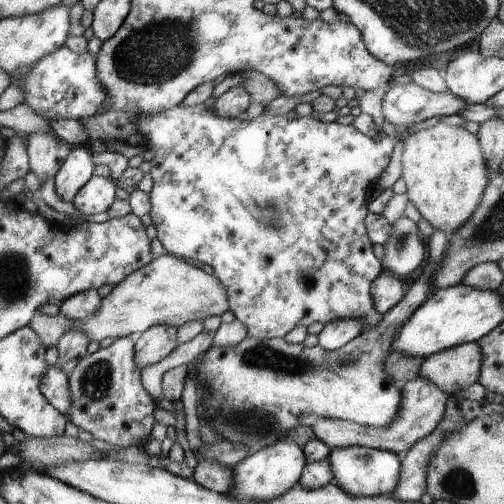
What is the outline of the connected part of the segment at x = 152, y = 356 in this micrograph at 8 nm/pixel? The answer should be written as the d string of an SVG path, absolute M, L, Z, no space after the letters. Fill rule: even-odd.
M164 325L151 326L135 337L135 363L140 369L152 366L166 358L177 345L176 328Z

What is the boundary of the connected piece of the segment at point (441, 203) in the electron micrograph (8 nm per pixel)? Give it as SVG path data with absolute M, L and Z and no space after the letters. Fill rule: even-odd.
M438 123L433 127L412 133L404 140L404 151L401 159L401 176L407 186L407 196L434 230L444 231L449 239L454 231L470 220L492 180L485 160L479 137L468 132L464 127L455 127Z

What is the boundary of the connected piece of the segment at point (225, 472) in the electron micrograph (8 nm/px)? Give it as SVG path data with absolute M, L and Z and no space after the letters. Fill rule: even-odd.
M202 459L193 470L192 480L211 491L228 493L233 481L233 467Z

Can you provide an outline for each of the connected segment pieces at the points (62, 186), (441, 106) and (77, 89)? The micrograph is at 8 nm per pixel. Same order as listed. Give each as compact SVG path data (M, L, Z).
M85 146L74 148L56 176L57 194L62 199L74 203L78 193L96 175L96 169L92 151Z
M412 82L388 89L382 100L385 120L397 129L434 117L459 114L468 103L450 92L430 92Z
M68 46L62 47L54 54L48 55L42 59L35 67L24 77L18 76L25 82L24 88L27 92L26 103L28 103L38 114L50 119L78 119L95 115L107 99L108 91L103 81L99 79L99 66L97 56L88 53L79 53Z

